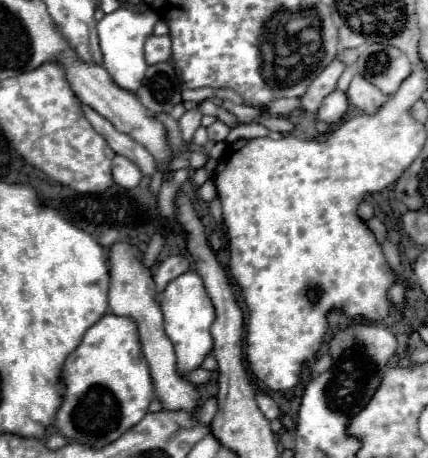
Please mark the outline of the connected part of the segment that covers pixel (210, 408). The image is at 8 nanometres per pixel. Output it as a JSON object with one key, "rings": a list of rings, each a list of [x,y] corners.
{"rings":[[[215,396],[213,398],[209,398],[203,402],[203,406],[199,408],[199,418],[201,418],[201,422],[205,422],[205,424],[209,424],[211,420],[213,420],[213,416],[217,413],[217,399]]]}

